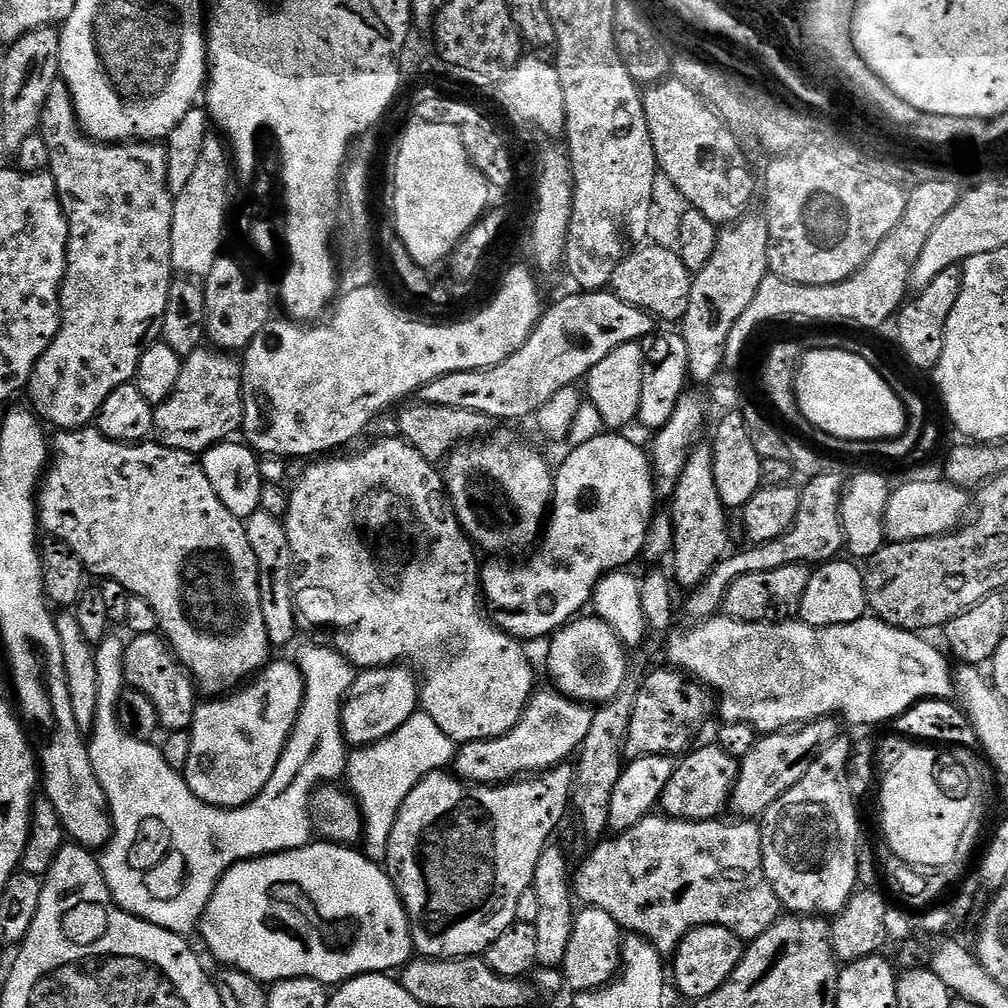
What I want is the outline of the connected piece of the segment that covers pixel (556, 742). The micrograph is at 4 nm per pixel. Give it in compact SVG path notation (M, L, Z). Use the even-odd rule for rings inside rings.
M546 688L535 691L519 720L505 736L493 740L473 740L471 744L457 747L454 772L459 779L470 784L507 784L529 774L547 772L565 763L568 743L585 740L593 722L593 709L578 704L559 692Z

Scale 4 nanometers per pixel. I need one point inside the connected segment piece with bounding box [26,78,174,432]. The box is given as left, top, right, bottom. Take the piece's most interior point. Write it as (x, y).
(115, 196)

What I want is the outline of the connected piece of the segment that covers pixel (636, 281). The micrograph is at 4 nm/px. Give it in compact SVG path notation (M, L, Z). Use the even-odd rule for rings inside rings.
M647 246L637 252L629 251L614 270L610 291L622 302L646 310L657 321L683 321L690 306L690 290L694 279L693 273L686 270L682 258L676 252L665 248Z

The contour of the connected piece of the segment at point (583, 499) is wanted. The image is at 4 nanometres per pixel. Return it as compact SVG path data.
M601 434L590 438L590 442L575 445L571 450L573 452L561 462L560 469L557 467L554 472L552 502L550 505L550 515L546 521L546 531L543 533L542 543L539 545L538 551L532 554L537 554L537 556L530 557L528 564L520 564L517 568L512 564L507 564L504 560L496 560L500 558L492 558L492 561L489 564L487 561L480 570L480 587L482 589L483 599L486 601L487 607L489 604L493 608L492 614L490 612L491 622L501 632L507 632L509 636L517 637L524 642L536 640L539 636L548 638L559 632L565 624L569 623L573 618L579 617L591 605L592 594L596 589L596 584L602 577L608 575L610 572L618 572L632 566L628 564L634 563L636 558L639 559L643 553L648 530L652 525L654 513L656 512L654 511L656 508L656 500L658 501L656 477L652 471L652 462L649 453L645 449L643 452L634 441L627 440L624 434Z

